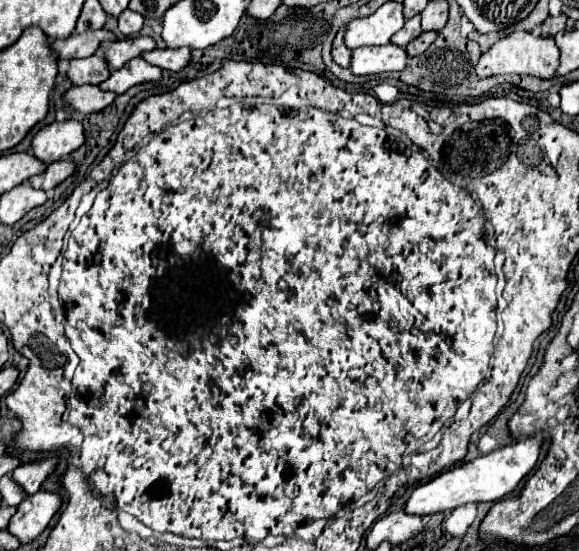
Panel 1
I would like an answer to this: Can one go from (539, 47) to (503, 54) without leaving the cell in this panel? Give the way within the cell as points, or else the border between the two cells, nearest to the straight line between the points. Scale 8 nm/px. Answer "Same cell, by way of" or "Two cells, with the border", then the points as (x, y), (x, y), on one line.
Same cell, by way of (521, 47)

